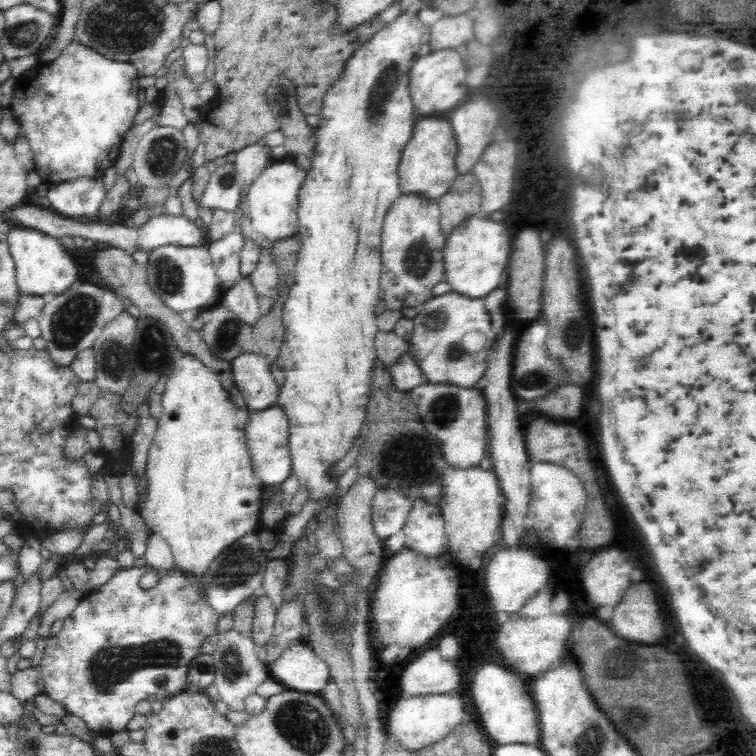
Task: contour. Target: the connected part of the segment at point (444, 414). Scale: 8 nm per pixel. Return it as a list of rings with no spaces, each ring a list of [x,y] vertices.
[[[428,382],[422,383],[420,386],[409,391],[412,400],[417,406],[417,411],[422,417],[424,426],[428,428],[428,432],[432,436],[436,436],[440,440],[440,448],[442,454],[446,458],[446,462],[450,466],[458,466],[458,468],[474,468],[478,466],[478,462],[488,458],[487,446],[489,445],[489,437],[487,434],[487,404],[483,392],[476,388],[462,388],[454,384],[444,382]]]

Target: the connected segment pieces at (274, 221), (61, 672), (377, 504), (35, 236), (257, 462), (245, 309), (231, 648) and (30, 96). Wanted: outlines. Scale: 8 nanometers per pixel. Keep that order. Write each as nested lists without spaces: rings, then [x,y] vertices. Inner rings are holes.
[[[293,158],[290,162],[280,162],[276,159],[250,185],[246,194],[249,208],[247,215],[254,230],[257,230],[258,234],[261,234],[268,242],[288,238],[298,233],[298,193],[306,178],[306,173],[307,170],[298,167]]]
[[[148,566],[119,568],[99,591],[85,593],[76,610],[63,620],[62,631],[56,638],[51,636],[47,640],[40,661],[42,690],[54,702],[62,704],[66,714],[81,718],[94,735],[109,735],[126,729],[126,724],[134,716],[134,706],[141,700],[149,696],[164,700],[190,687],[190,663],[200,654],[206,638],[218,635],[221,616],[214,613],[187,573],[177,568],[162,571],[154,587],[143,589],[138,581],[149,570]],[[158,679],[163,680],[161,686],[158,686]]]
[[[392,488],[379,489],[373,496],[371,519],[375,533],[382,541],[404,529],[412,503],[404,492]]]
[[[11,224],[10,230],[6,233],[6,242],[15,263],[16,284],[21,294],[37,294],[38,296],[49,297],[71,288],[72,282],[78,278],[76,264],[74,264],[68,251],[60,245],[59,239],[48,236],[48,234],[40,232],[36,228]]]
[[[277,404],[260,411],[250,410],[245,435],[247,451],[250,453],[256,479],[263,487],[281,486],[293,472],[289,447],[289,418],[285,410]]]
[[[249,276],[242,278],[221,295],[220,302],[246,324],[255,325],[258,320],[257,292]]]
[[[233,629],[219,634],[216,651],[213,654],[215,664],[214,684],[220,694],[220,700],[228,705],[228,710],[242,712],[243,702],[251,694],[256,693],[258,685],[271,678],[268,664],[258,659],[258,646],[252,637],[246,637]]]
[[[76,41],[70,44],[50,66],[37,66],[15,78],[15,89],[8,108],[28,138],[35,172],[42,184],[52,186],[77,178],[97,179],[114,166],[119,157],[122,139],[134,125],[141,107],[138,101],[138,73],[128,62],[114,62]]]

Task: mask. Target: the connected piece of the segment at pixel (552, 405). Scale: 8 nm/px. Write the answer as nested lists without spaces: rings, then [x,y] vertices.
[[[564,384],[531,404],[546,418],[576,418],[584,406],[584,390],[582,386]]]

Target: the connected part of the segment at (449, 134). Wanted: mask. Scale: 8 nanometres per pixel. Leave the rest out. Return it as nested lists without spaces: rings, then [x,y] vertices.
[[[442,118],[415,119],[412,136],[406,142],[399,166],[399,185],[403,194],[421,194],[430,200],[438,200],[460,175],[456,166],[458,150],[454,129]]]

